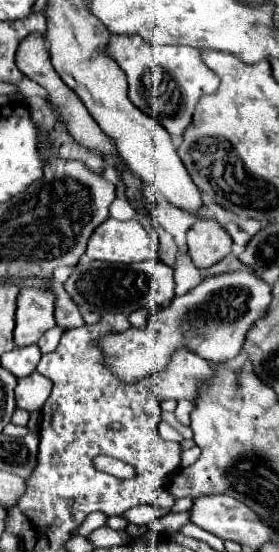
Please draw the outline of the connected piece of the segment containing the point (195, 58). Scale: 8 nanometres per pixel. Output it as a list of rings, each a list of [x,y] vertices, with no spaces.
[[[111,36],[107,42],[107,56],[113,58],[127,74],[129,100],[145,114],[161,122],[171,136],[181,136],[191,124],[197,100],[203,94],[213,94],[219,78],[209,70],[197,48],[189,46],[157,46],[151,48],[139,36]]]

